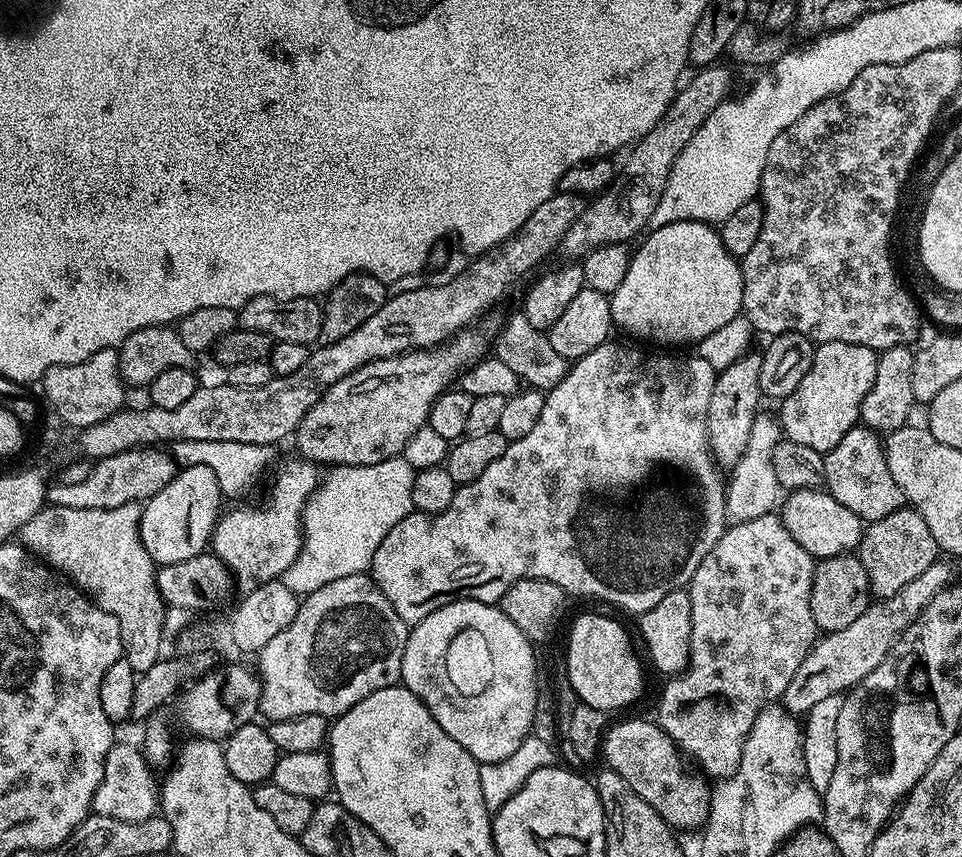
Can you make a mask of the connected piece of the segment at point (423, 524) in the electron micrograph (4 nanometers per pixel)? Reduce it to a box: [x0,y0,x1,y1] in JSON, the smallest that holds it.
[370,342,726,626]

